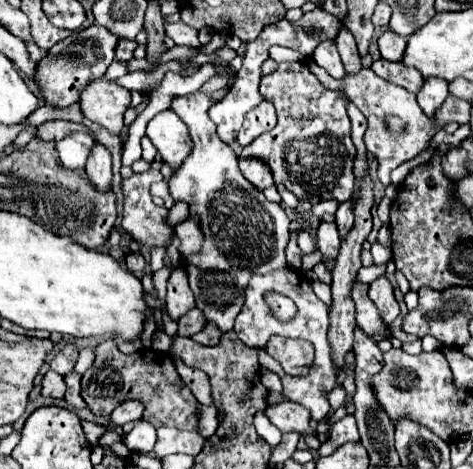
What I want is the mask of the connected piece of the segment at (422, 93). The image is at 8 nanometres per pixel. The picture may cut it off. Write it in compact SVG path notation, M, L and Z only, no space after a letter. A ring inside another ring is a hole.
M426 77L422 89L416 93L418 95L418 103L422 107L422 111L432 117L434 111L446 101L448 97L448 81L442 81L440 77Z

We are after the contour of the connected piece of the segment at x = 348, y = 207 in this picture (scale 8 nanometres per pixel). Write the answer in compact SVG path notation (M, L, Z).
M348 199L346 203L342 203L336 211L336 225L338 225L338 231L340 231L340 237L346 237L346 233L350 231L352 227L352 221L354 221L354 213L352 213L352 199Z

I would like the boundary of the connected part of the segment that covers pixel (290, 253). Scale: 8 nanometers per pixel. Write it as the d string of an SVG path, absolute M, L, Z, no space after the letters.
M296 233L290 237L290 243L286 247L286 261L288 261L290 269L300 271L300 249L296 245Z

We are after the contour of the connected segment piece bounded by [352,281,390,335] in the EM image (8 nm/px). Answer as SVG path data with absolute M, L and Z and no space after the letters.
M354 281L352 285L352 301L356 305L356 325L366 333L366 335L390 335L388 325L382 323L378 309L368 297L368 283Z

